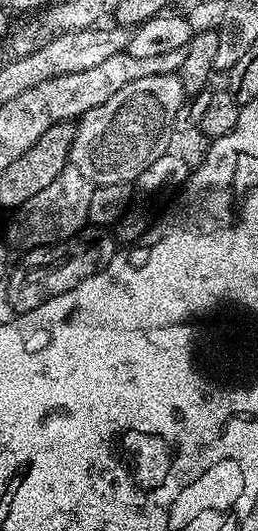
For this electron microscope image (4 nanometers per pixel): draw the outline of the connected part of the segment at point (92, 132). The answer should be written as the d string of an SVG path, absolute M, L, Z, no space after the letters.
M177 73L163 75L147 75L147 79L135 79L135 83L127 83L127 87L119 87L107 103L99 103L99 107L91 107L82 117L76 118L75 143L71 145L69 164L79 167L79 171L90 185L96 187L107 183L133 183L159 155L170 152L169 140L173 137L173 124L177 121L177 112L181 109L181 97L186 96Z

